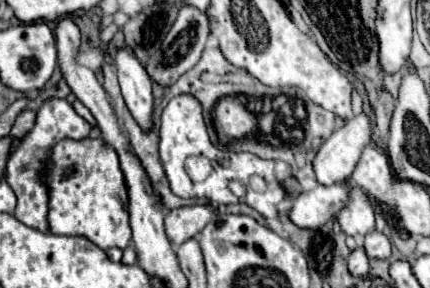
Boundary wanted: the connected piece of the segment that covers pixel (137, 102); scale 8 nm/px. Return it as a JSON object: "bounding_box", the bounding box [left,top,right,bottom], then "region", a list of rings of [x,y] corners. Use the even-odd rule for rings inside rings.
{"bounding_box":[115,47,153,129],"region":[[[129,47],[115,49],[115,65],[119,71],[119,85],[125,97],[125,103],[137,123],[143,129],[151,127],[151,111],[153,111],[153,95],[151,95],[151,77],[147,69],[141,65],[135,55],[131,55]]]}

